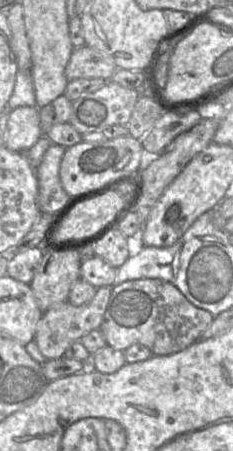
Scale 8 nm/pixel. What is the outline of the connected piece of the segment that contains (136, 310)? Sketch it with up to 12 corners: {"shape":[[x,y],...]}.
{"shape":[[172,283],[113,285],[106,344],[154,355],[201,339],[214,316]]}

